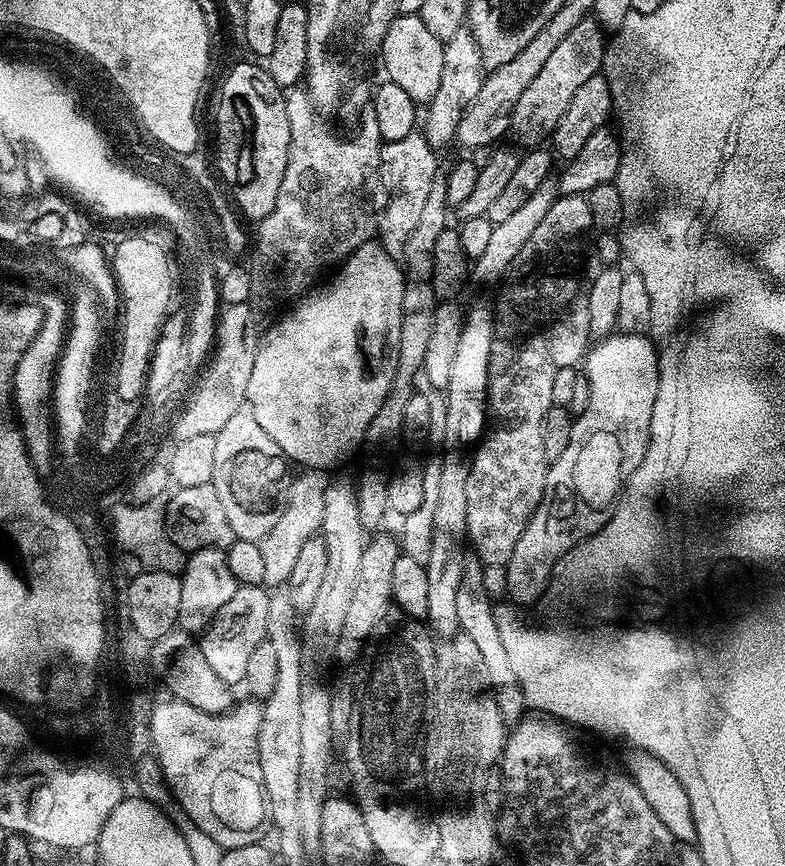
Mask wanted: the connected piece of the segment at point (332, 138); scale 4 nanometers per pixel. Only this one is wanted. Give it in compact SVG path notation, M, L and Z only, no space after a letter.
M297 86L287 89L284 101L286 102L286 114L290 118L290 154L286 162L286 174L282 174L282 187L278 190L278 202L274 202L274 210L270 210L270 214L264 220L259 221L257 228L260 229L256 232L256 257L253 258L253 265L251 264L250 268L252 273L252 300L257 305L260 303L264 308L272 308L275 304L282 303L283 300L289 299L288 301L291 301L293 298L303 296L309 288L321 279L320 271L323 268L329 267L328 269L331 269L333 266L347 260L352 253L358 250L358 246L369 243L378 232L378 212L377 209L372 209L372 195L375 194L376 188L378 192L378 185L380 184L380 146L382 141L378 134L378 122L372 111L364 112L356 136L347 140L344 136L336 136L335 130L320 117L323 116L321 109L313 104L311 96L303 87Z

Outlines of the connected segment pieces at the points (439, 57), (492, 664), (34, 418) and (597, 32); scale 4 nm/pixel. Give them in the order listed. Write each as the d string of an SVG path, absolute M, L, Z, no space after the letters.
M417 14L415 16L397 15L390 22L390 30L386 30L386 38L380 43L379 59L384 59L384 76L393 80L410 98L416 100L417 105L427 105L429 100L434 98L434 93L438 90L438 84L442 82L443 58L444 58L444 41L434 38L430 34L430 29L426 27L426 22Z
M475 556L467 557L464 561L463 576L457 591L457 615L461 633L481 651L482 662L485 663L486 674L489 675L491 686L498 702L498 710L506 724L515 724L523 719L526 712L524 695L518 686L517 675L511 669L510 658L503 648L502 637L499 635L498 624L494 619L494 600L491 600L486 586L484 565Z
M60 304L44 311L44 321L34 342L22 354L16 367L14 381L14 408L18 420L28 420L28 427L22 430L24 445L30 458L36 456L32 465L48 464L48 416L44 416L44 400L48 396L48 368L52 368L52 356L56 356L56 344L60 344Z
M589 18L578 22L562 42L550 54L549 60L542 66L539 74L530 81L530 86L526 86L526 91L518 97L518 106L514 106L512 115L511 131L516 132L520 140L525 140L528 146L536 146L541 142L547 141L553 130L558 126L562 119L562 114L566 114L566 109L570 107L570 102L574 98L574 90L579 90L592 76L597 75L604 66L604 49L606 47L606 32L601 28L600 23L594 18Z

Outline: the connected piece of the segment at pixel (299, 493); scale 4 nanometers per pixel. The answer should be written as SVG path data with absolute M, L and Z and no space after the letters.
M310 468L299 473L301 476L296 481L291 481L286 492L282 518L278 518L278 526L270 529L258 542L262 550L264 560L264 582L263 587L276 590L279 586L287 585L292 567L296 563L298 553L302 545L309 538L318 535L322 526L322 513L326 511L326 490L330 483L329 473L319 468Z

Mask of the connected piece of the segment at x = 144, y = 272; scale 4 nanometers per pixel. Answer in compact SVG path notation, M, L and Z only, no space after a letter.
M128 234L128 244L115 246L110 256L110 267L115 276L116 287L122 290L122 298L128 300L128 336L122 342L122 363L120 363L120 395L133 398L144 386L145 366L152 353L152 340L160 329L160 316L166 315L168 287L171 286L169 267L160 256L158 246L153 246L144 234Z

